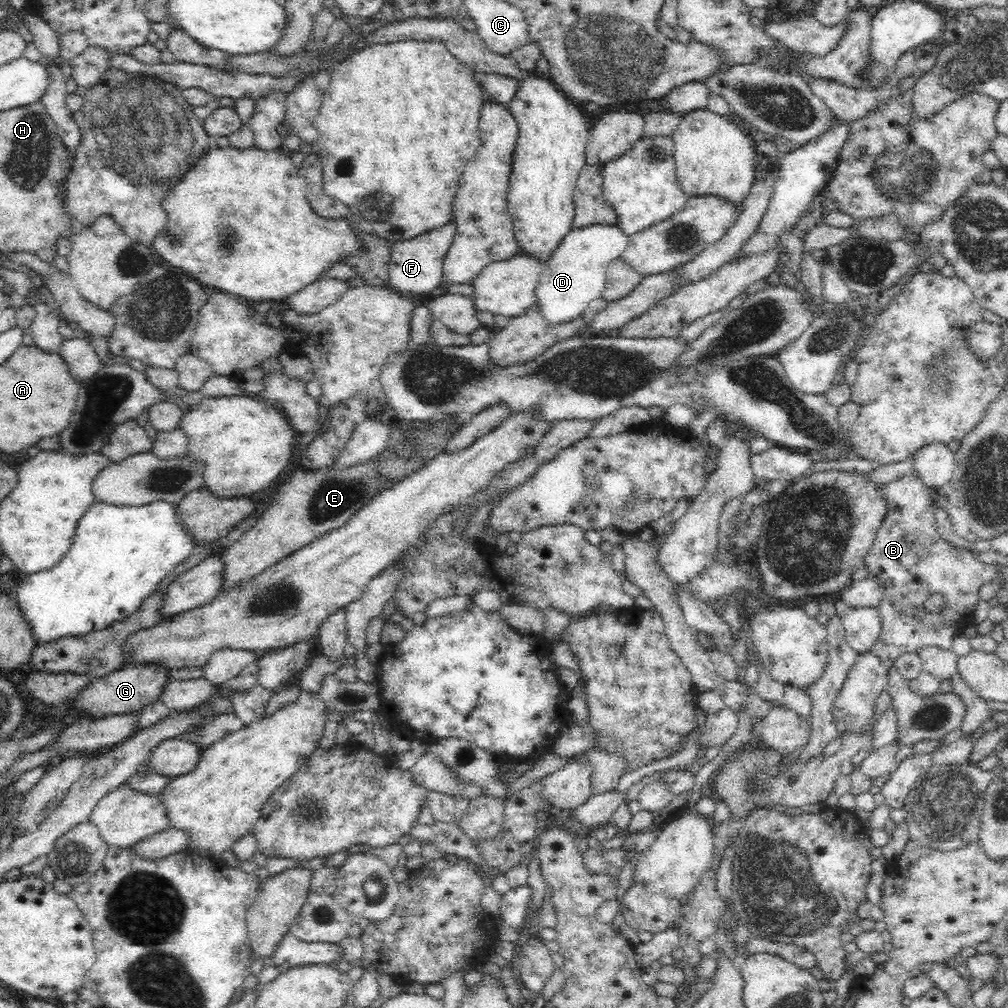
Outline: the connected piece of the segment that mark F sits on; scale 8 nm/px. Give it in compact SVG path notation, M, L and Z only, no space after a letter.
M449 223L416 236L412 240L398 241L391 248L388 265L389 283L387 288L402 294L430 294L434 288L442 286L442 267L447 250L452 244L456 223Z

